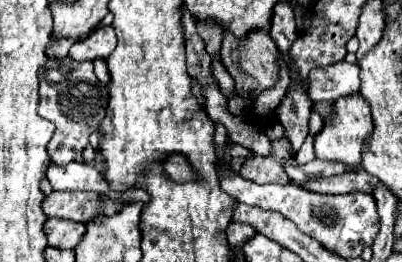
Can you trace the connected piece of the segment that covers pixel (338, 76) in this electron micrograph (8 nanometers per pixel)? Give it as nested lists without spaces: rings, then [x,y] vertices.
[[[337,62],[319,70],[311,70],[309,74],[309,98],[317,100],[339,100],[347,96],[359,94],[361,78],[359,66]]]

